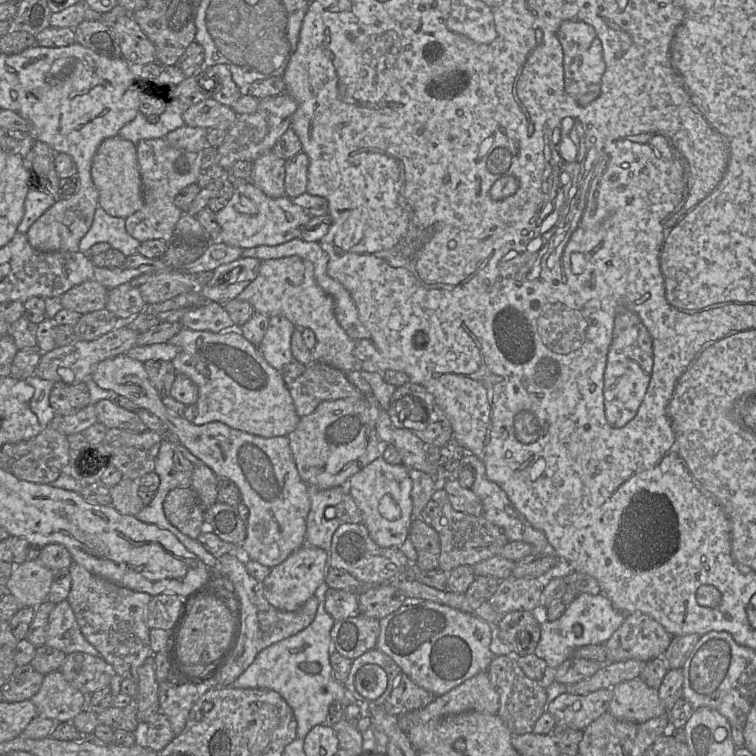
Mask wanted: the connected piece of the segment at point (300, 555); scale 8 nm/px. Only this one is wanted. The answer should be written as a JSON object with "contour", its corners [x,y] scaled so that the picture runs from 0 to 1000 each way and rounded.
{"contour":[[[403,720],[372,746],[358,751],[348,769],[351,791],[373,810],[396,806],[417,788],[421,778],[429,772],[434,757],[434,739],[435,733],[430,728]]]}

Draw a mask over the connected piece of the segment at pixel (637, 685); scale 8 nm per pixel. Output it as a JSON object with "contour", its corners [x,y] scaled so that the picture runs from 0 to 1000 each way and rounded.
{"contour":[[[845,896],[821,902],[811,910],[804,940],[815,950],[841,956],[882,943],[870,913],[858,909]]]}

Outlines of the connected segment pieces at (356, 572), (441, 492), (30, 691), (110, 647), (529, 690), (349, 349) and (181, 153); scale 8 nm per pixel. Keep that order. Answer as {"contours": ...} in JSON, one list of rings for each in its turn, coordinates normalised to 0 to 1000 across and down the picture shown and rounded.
{"contours":[[[[454,692],[439,710],[437,749],[460,755],[481,775],[513,771],[529,762],[542,746],[529,725],[507,725],[497,720],[480,692]]],[[[585,644],[574,651],[556,685],[569,694],[581,709],[581,751],[590,757],[610,747],[626,749],[653,734],[660,734],[672,717],[665,702],[638,681],[627,683],[601,675],[593,653]]],[[[41,878],[21,881],[4,907],[3,926],[19,930],[42,925],[52,915],[58,897]]],[[[98,742],[91,754],[95,774],[90,796],[108,839],[149,882],[152,892],[181,905],[184,884],[204,866],[198,854],[198,831],[193,824],[193,803],[201,788],[157,775]]],[[[653,868],[646,884],[648,901],[660,919],[659,946],[677,972],[702,970],[714,947],[724,939],[722,910],[714,901],[698,897],[684,877],[684,868]]],[[[393,337],[349,344],[337,369],[311,396],[329,399],[337,413],[353,418],[374,417],[393,434],[411,435],[419,450],[411,463],[415,479],[440,484],[456,493],[475,488],[475,479],[467,468],[471,451],[447,427],[440,394],[419,376],[411,345]]],[[[217,183],[184,187],[180,202],[188,241],[189,274],[165,290],[165,302],[184,320],[212,316],[224,321],[231,313],[233,295],[242,283],[242,278],[231,271],[230,263],[242,249],[261,241],[263,202],[229,196]]]]}

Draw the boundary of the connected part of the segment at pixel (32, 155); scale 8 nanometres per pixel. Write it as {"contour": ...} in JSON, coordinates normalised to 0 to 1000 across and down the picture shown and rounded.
{"contour":[[[46,185],[38,204],[33,208],[38,224],[50,237],[50,247],[66,257],[73,266],[78,261],[79,235],[71,217],[73,201],[61,189]]]}

